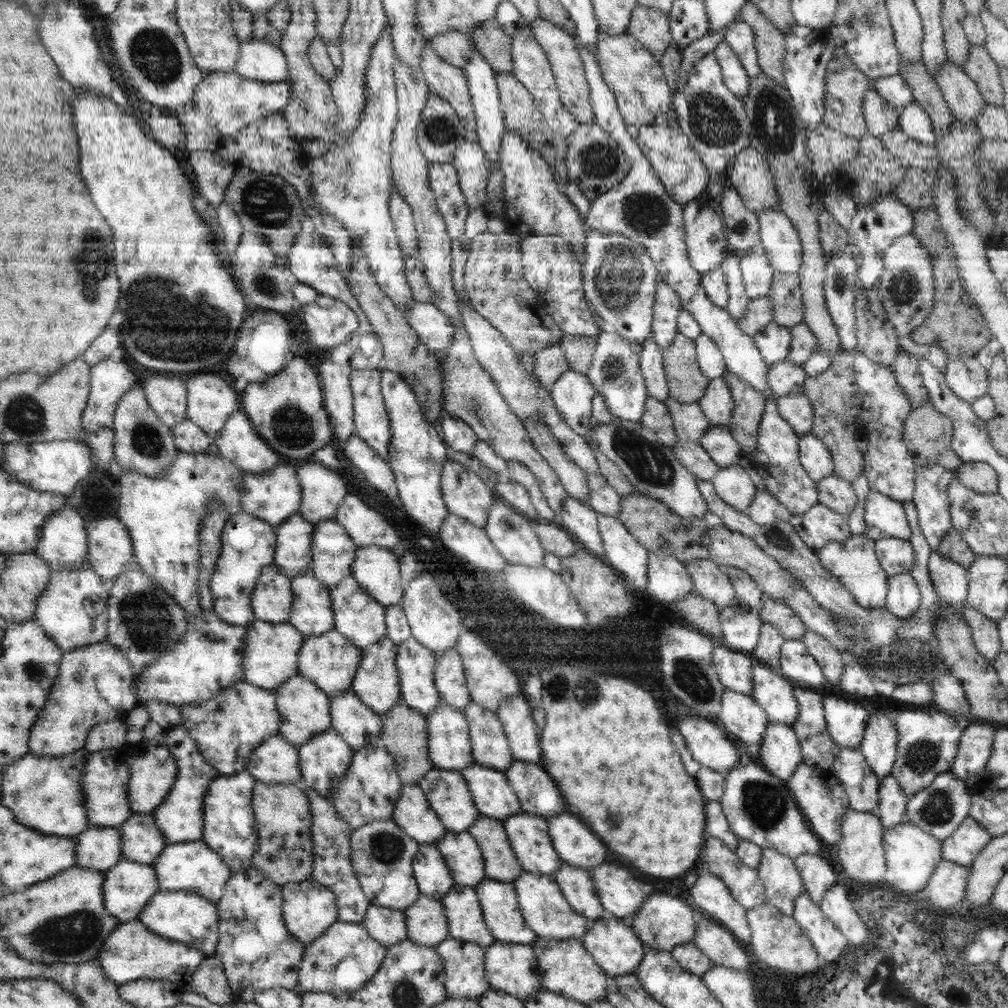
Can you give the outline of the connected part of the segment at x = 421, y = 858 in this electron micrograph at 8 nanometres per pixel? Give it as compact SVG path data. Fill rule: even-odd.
M434 845L419 846L412 866L419 891L434 900L441 901L456 883L444 857Z

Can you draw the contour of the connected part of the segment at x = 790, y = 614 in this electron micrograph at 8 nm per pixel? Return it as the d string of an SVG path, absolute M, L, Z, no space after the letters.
M765 592L761 598L762 608L759 611L764 623L773 624L785 640L803 640L807 631L800 617L783 601L772 598Z

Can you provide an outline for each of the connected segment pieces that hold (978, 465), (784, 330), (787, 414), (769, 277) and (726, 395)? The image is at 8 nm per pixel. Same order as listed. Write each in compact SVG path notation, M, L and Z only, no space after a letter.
M963 462L956 469L958 480L964 486L980 494L995 494L998 492L997 472L985 462Z
M772 321L760 332L757 332L753 339L762 355L763 362L768 366L772 366L787 358L792 335L788 327Z
M804 395L781 396L777 399L779 415L786 420L797 435L809 434L813 425L813 408L810 399Z
M756 246L744 253L740 260L740 271L749 299L768 297L773 281L773 269L765 256L763 246Z
M724 378L710 379L698 404L710 425L728 426L734 403Z

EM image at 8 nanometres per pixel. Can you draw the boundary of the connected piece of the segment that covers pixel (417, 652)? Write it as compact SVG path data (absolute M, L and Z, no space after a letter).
M413 636L397 647L401 699L410 709L426 716L442 703L434 680L437 654L422 646Z

